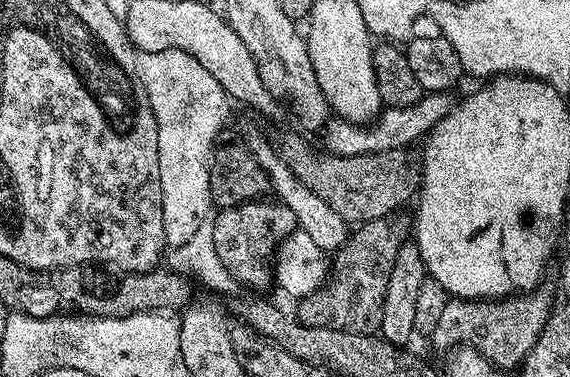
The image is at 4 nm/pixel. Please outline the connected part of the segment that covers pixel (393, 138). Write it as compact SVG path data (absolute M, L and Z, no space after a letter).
M428 93L413 106L382 109L368 125L355 125L348 120L333 118L328 121L321 134L326 146L324 149L335 156L360 156L362 153L381 153L410 147L411 142L426 137L437 122L448 115L453 107L453 102L449 99L451 98L446 93Z

